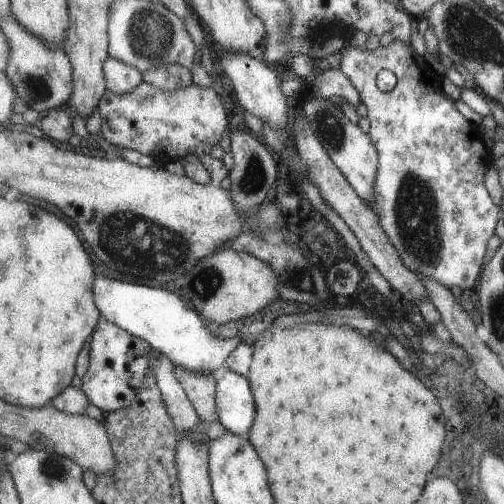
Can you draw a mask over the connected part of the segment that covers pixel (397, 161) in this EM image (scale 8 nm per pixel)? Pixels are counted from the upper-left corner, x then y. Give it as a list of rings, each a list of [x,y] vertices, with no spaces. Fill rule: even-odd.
[[[393,40],[386,48],[380,46],[372,51],[367,49],[359,50],[358,47],[341,48],[339,50],[341,54],[341,66],[338,68],[349,80],[350,83],[356,88],[359,95],[359,100],[365,105],[366,117],[369,120],[368,135],[376,148],[378,156],[377,170],[375,171],[374,181],[372,184],[372,205],[368,206],[368,209],[375,215],[377,215],[379,226],[384,230],[389,242],[396,248],[399,258],[410,271],[413,271],[419,277],[425,277],[431,279],[433,282],[438,282],[446,289],[457,286],[461,291],[465,288],[473,288],[477,276],[479,276],[479,268],[481,262],[483,262],[483,254],[485,254],[485,242],[491,238],[493,234],[493,226],[497,222],[497,214],[499,214],[500,208],[493,206],[493,200],[489,198],[485,186],[483,184],[483,174],[489,168],[489,154],[483,146],[481,140],[477,140],[477,127],[478,124],[473,124],[469,120],[465,120],[453,106],[451,106],[451,100],[447,100],[447,95],[443,96],[441,92],[442,78],[439,78],[427,64],[423,57],[417,55],[411,45],[408,43],[405,45],[400,40]],[[379,70],[390,70],[396,78],[396,83],[388,92],[381,92],[375,85],[375,76]]]

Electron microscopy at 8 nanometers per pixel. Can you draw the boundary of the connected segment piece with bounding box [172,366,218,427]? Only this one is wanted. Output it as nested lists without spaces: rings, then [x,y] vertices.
[[[173,367],[173,374],[184,393],[188,395],[193,410],[205,427],[218,421],[214,403],[215,383],[218,375],[194,375],[181,367]]]

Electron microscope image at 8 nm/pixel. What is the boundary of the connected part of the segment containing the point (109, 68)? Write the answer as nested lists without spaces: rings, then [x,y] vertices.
[[[109,57],[105,63],[105,78],[109,91],[118,95],[133,92],[143,80],[143,74],[122,60]]]

